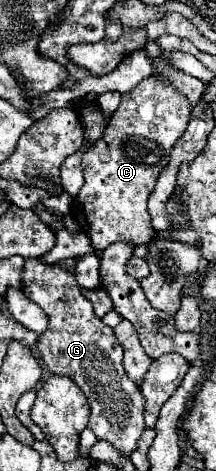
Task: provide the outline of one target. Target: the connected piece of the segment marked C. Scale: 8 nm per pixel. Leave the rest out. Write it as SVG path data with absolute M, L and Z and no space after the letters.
M163 78L141 80L131 92L121 96L121 104L111 118L105 134L83 154L85 184L75 198L71 214L81 230L91 238L95 250L105 250L119 240L149 244L155 230L147 212L147 198L155 180L169 164L171 148L189 124L193 106L179 90L173 90Z

